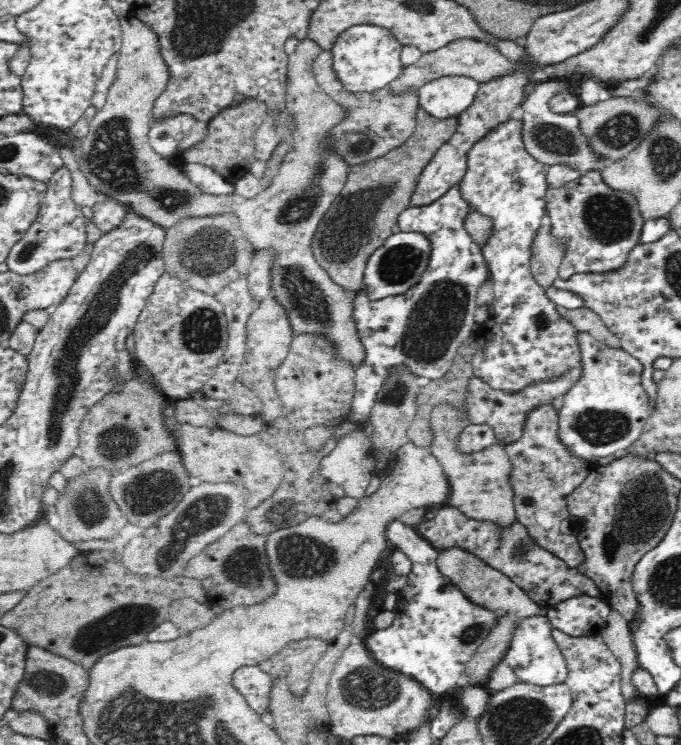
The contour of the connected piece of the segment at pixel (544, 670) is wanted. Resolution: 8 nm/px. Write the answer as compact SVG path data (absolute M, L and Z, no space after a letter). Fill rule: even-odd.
M547 615L524 617L516 623L510 647L503 661L516 672L517 680L538 685L551 685L564 682L567 675L566 658L552 636L552 623Z

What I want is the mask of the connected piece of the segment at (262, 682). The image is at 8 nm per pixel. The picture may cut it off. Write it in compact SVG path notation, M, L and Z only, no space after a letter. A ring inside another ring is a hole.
M244 666L234 674L234 687L244 695L250 709L260 717L271 714L270 694L274 686L274 677L268 671L262 671L260 666Z

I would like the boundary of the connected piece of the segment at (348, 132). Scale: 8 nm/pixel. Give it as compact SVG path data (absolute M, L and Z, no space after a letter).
M326 49L314 60L312 71L321 89L343 110L341 121L327 130L327 150L339 156L348 170L352 166L384 157L412 136L417 124L416 112L420 107L418 91L396 93L390 89L390 85L373 91L350 91L342 85L332 65L332 51Z

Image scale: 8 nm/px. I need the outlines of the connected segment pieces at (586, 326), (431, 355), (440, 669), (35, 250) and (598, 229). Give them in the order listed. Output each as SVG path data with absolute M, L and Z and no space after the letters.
M555 306L559 315L572 323L572 326L580 333L588 333L594 340L609 347L620 347L620 339L605 325L598 313L588 307L578 309L566 309Z
M456 181L440 198L426 206L415 206L404 209L397 216L397 223L402 232L421 233L430 242L430 258L426 270L418 280L408 288L404 294L372 301L363 291L356 292L351 305L351 317L355 324L357 340L363 346L364 360L355 366L356 394L352 402L353 416L357 420L368 421L371 406L376 398L376 391L380 390L383 378L388 374L390 366L407 364L412 372L436 380L446 376L451 370L455 354L462 342L473 338L472 326L475 324L476 298L479 289L489 280L489 269L484 259L481 246L474 243L465 228L465 221L474 211L468 199L460 191L460 181Z
M396 517L385 524L384 534L392 546L407 555L411 571L406 576L406 586L398 593L392 624L372 632L362 641L374 660L409 674L435 696L459 689L467 662L504 612L470 601L456 583L446 578L437 565L440 550L418 532L417 526Z
M66 166L58 167L45 182L44 200L37 210L37 217L16 245L12 245L5 263L9 272L27 276L40 272L52 262L74 259L86 245L86 218L81 208L72 200L72 172Z
M590 171L566 185L547 185L545 206L552 233L567 240L567 252L558 271L562 279L573 274L618 270L626 262L628 252L640 244L645 219L635 198L608 188L599 172Z

